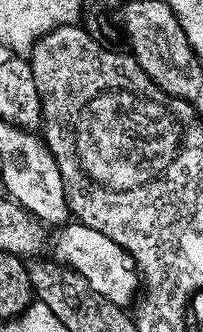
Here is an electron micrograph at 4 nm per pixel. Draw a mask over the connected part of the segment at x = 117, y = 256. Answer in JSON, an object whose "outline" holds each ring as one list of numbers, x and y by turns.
{"outline":[[78,221,69,222,57,231,60,232,52,243,52,251,56,254,53,255,55,262,67,265,86,277,90,289,94,289,94,293,102,293,102,297,106,297,106,301,114,305,127,308,137,298,142,280,136,270,135,261,128,256,127,251,110,241,110,237,98,233,98,229,90,229]]}

